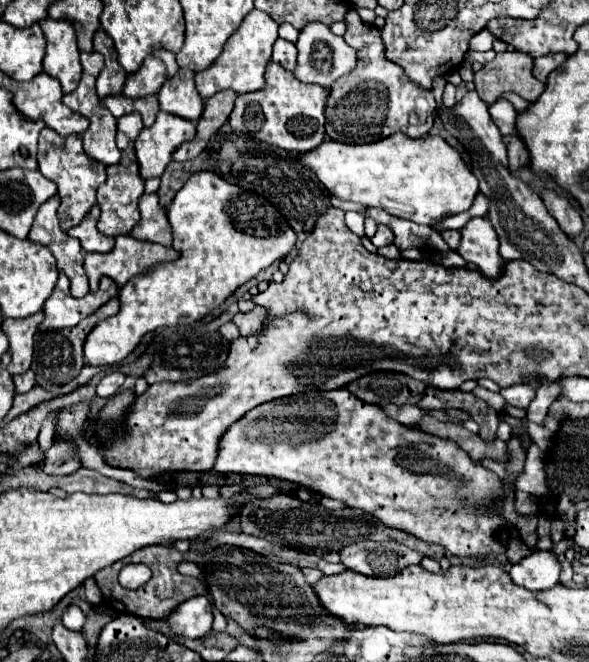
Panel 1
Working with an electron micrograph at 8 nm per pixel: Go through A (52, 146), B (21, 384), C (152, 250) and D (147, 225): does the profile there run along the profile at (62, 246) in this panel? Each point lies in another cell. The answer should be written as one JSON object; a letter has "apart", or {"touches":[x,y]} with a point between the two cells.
{"A":{"touches":[57,214]},"B":"apart","C":{"touches":[85,272]},"D":"apart"}

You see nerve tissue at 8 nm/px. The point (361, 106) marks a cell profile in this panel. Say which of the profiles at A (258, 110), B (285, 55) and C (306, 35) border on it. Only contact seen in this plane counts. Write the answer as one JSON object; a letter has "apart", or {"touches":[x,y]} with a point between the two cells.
{"A":{"touches":[324,111]},"B":"apart","C":{"touches":[356,60]}}

